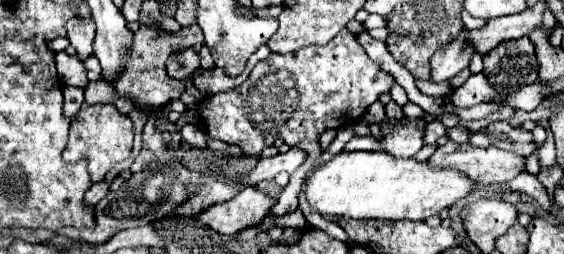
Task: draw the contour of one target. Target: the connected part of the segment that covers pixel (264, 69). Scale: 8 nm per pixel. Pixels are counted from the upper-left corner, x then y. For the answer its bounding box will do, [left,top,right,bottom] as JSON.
[198,28,394,216]

